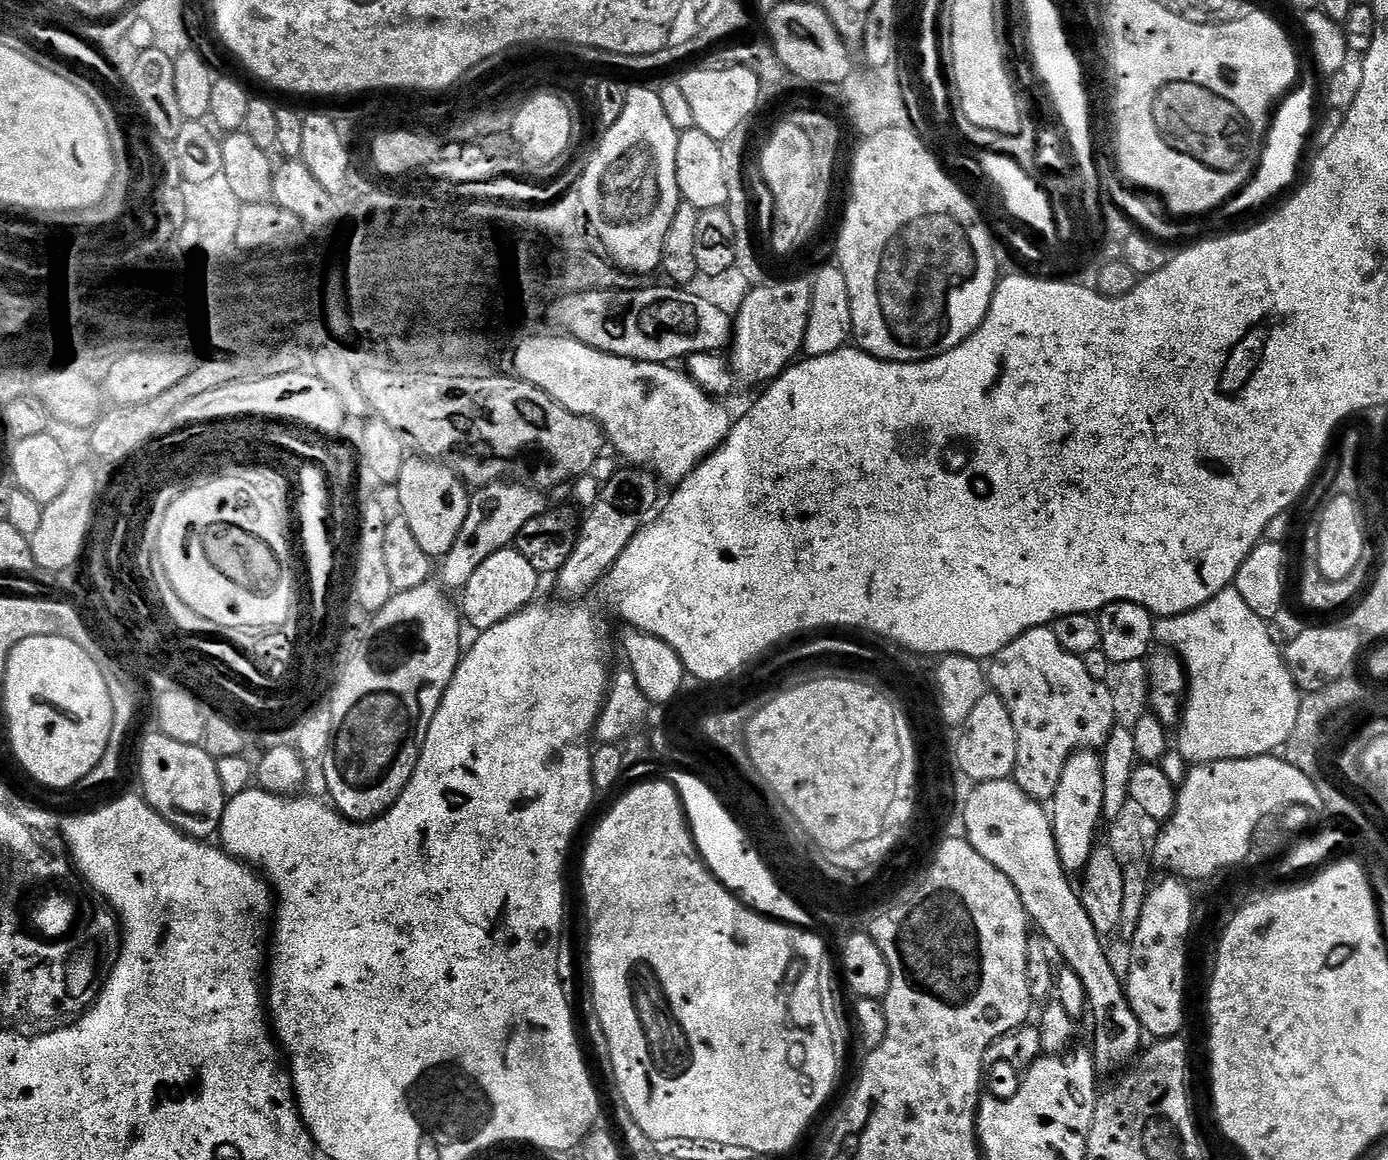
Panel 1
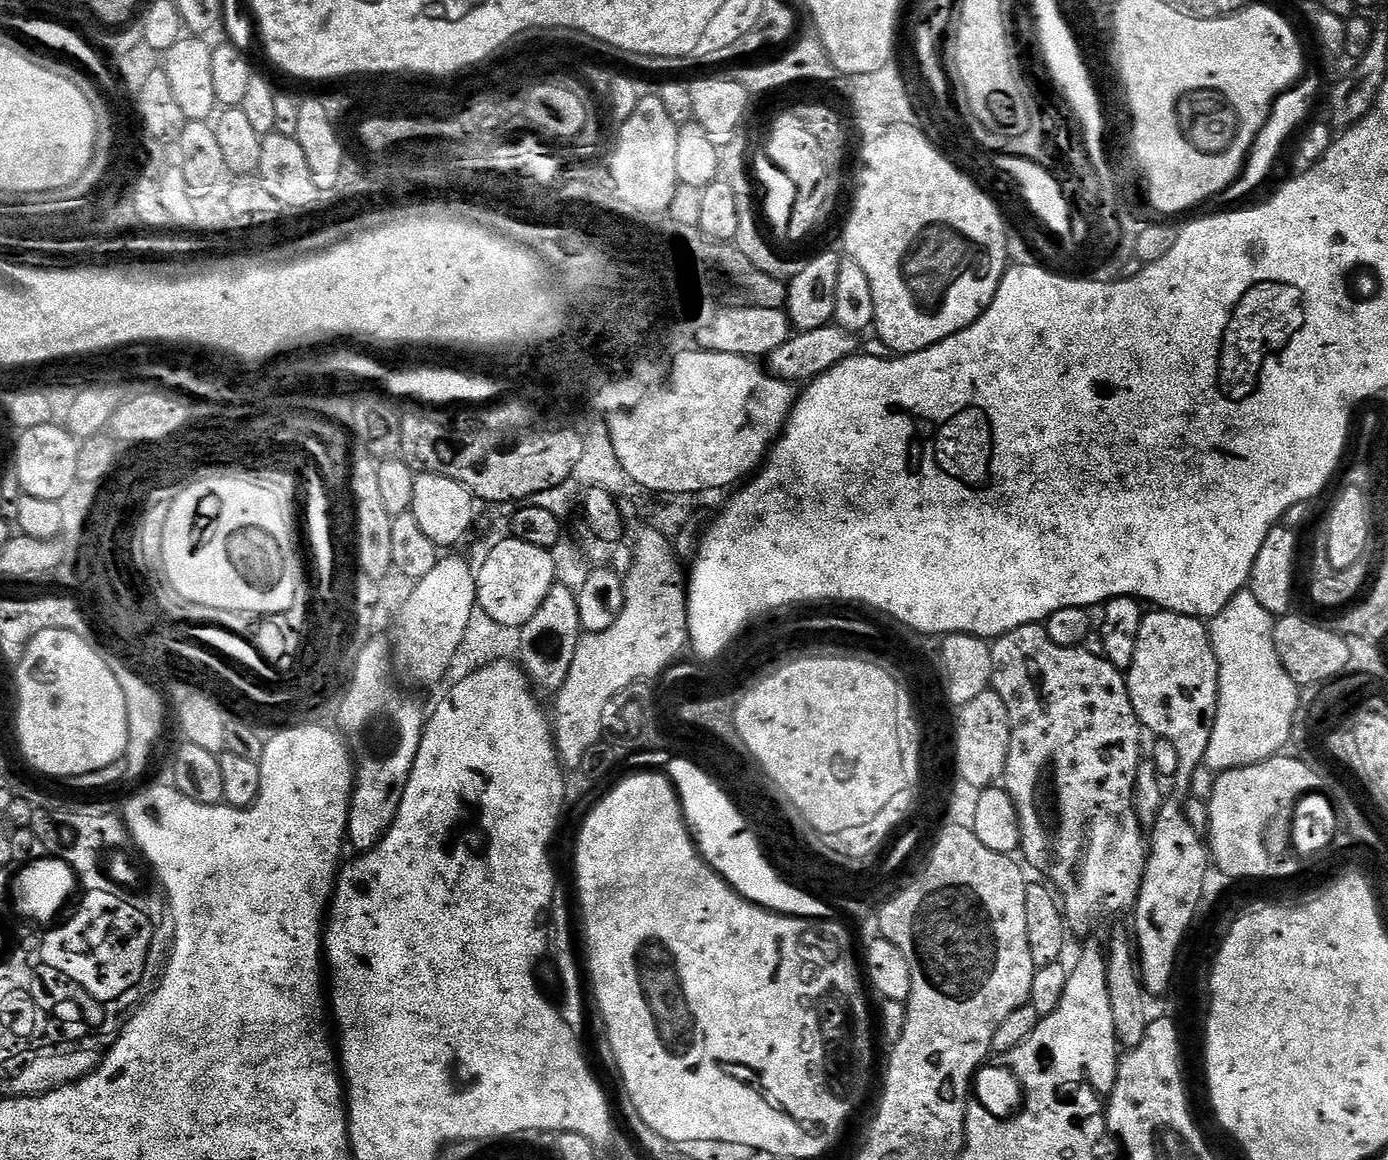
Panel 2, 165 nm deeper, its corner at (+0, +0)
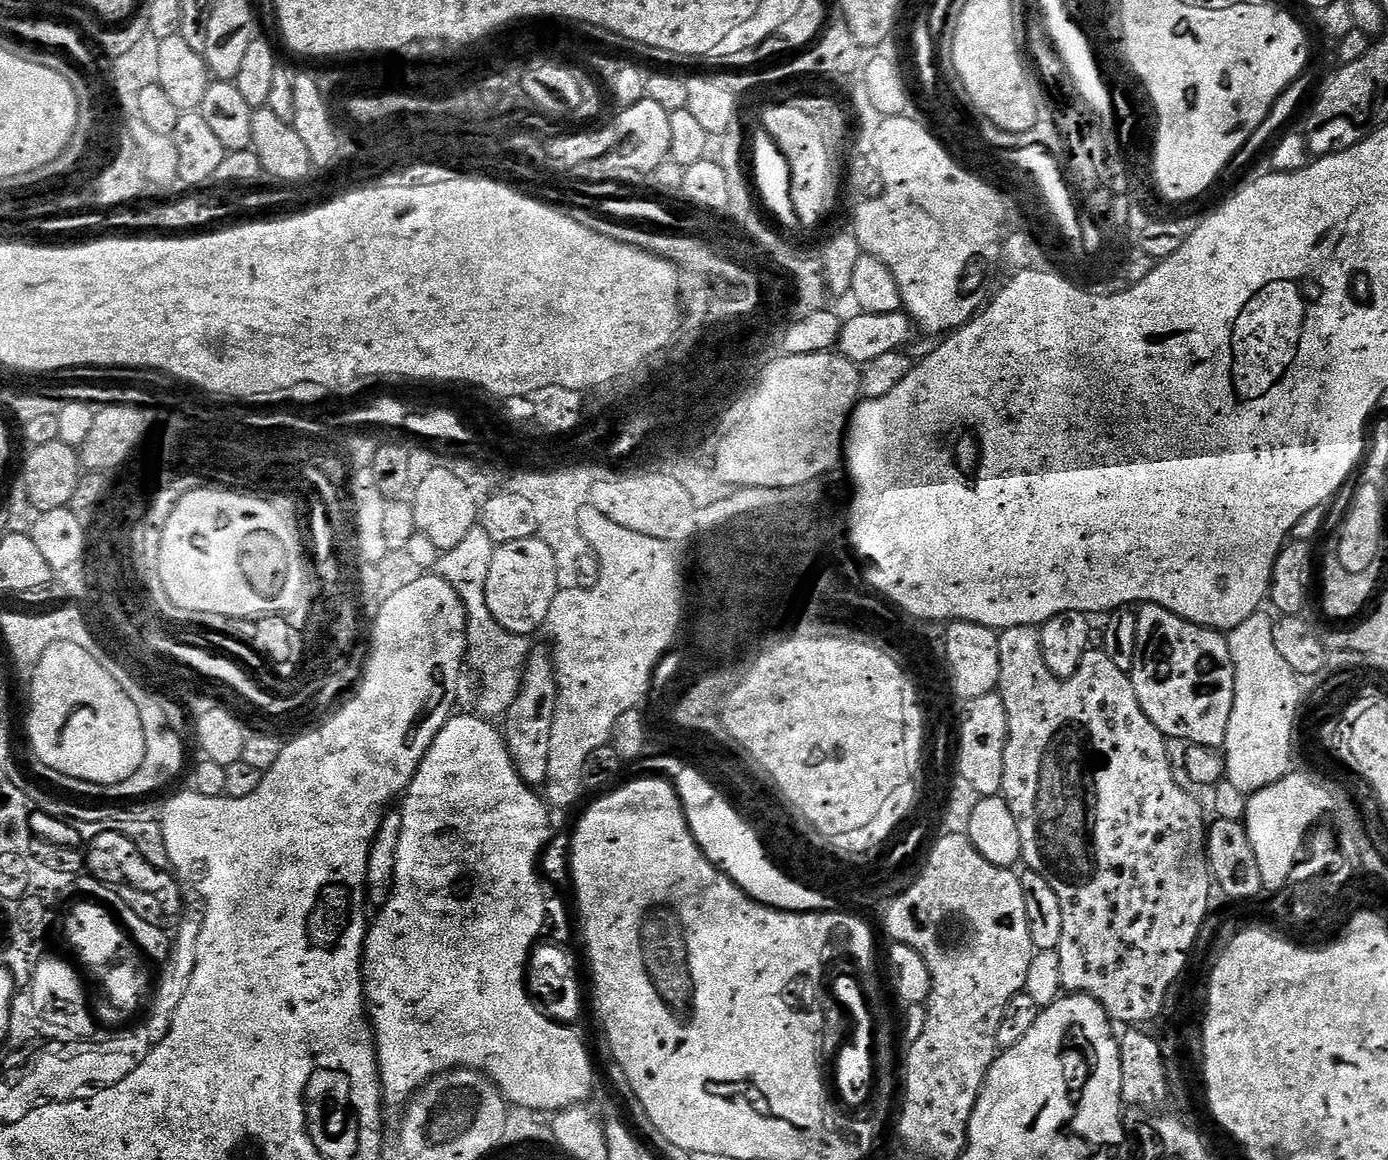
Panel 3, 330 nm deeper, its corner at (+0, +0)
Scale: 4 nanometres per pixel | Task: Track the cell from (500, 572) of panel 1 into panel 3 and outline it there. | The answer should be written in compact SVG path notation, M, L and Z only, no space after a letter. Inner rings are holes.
M540 539L506 542L493 547L484 579L484 598L492 617L507 632L531 637L535 628L545 627L548 611L558 591L554 553Z

